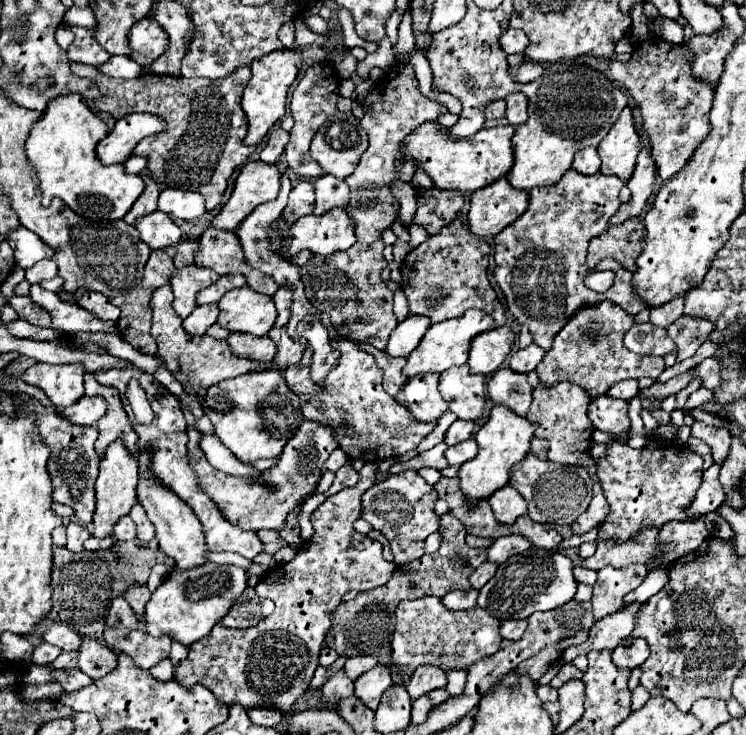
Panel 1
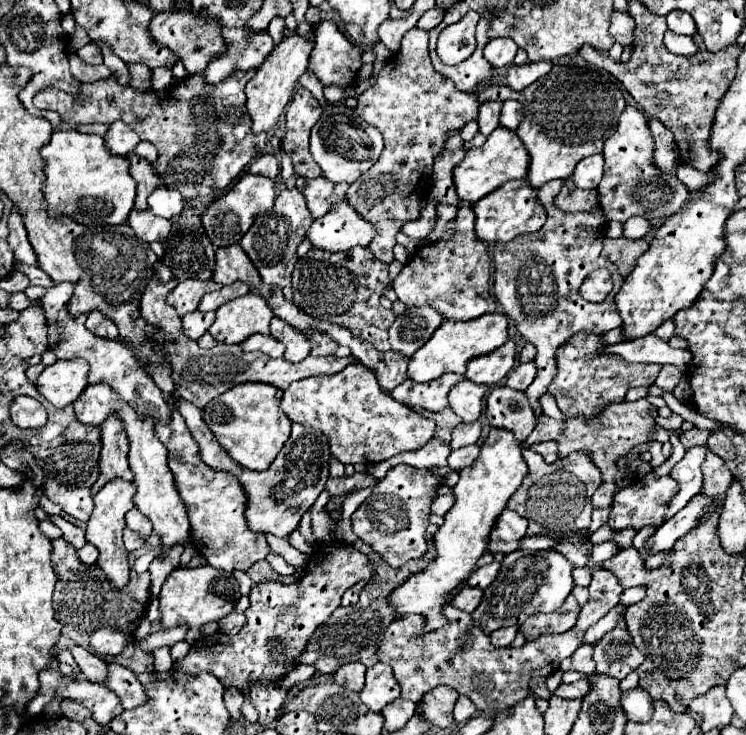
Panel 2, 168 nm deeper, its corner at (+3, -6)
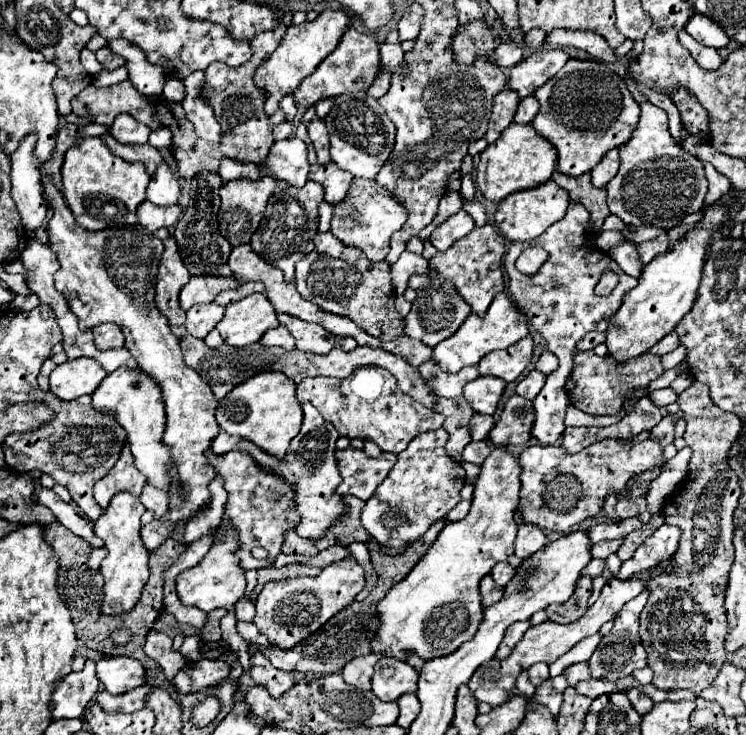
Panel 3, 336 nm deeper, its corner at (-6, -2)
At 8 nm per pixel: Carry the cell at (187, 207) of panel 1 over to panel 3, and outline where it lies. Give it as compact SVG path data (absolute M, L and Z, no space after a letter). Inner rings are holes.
M161 162L155 174L151 176L151 182L147 188L147 200L155 202L157 206L171 206L171 204L177 204L179 190L181 186L177 178L171 174L167 162Z

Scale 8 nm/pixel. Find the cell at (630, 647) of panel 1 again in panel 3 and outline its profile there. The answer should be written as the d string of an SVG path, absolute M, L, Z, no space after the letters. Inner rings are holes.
M645 590L643 594L639 594L637 598L633 598L631 602L627 602L621 612L615 618L615 626L613 630L601 638L599 646L595 648L593 656L589 658L589 668L591 668L591 678L603 678L603 680L619 680L623 676L629 676L633 670L637 668L645 668L647 666L647 654L639 642L639 614L645 606L649 598L649 592Z

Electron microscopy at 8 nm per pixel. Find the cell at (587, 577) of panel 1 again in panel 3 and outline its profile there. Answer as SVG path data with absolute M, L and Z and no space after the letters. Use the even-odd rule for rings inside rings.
M593 558L593 560L583 568L583 574L595 578L595 576L601 576L603 570L605 570L605 560L597 560L597 558Z

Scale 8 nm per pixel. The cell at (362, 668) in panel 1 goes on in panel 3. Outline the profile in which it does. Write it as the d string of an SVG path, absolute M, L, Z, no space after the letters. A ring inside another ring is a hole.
M367 654L347 662L343 668L345 682L359 690L371 690L371 676L373 676L373 666L377 660L379 658L375 658L375 654Z

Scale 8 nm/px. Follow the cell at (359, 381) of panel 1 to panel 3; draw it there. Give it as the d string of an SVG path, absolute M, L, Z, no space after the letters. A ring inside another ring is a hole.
M363 366L343 380L323 376L303 378L297 386L297 398L299 402L311 402L341 436L373 440L383 452L391 454L405 450L407 444L421 432L441 428L443 424L443 414L427 410L423 404L403 394L397 388L393 374L375 366Z

